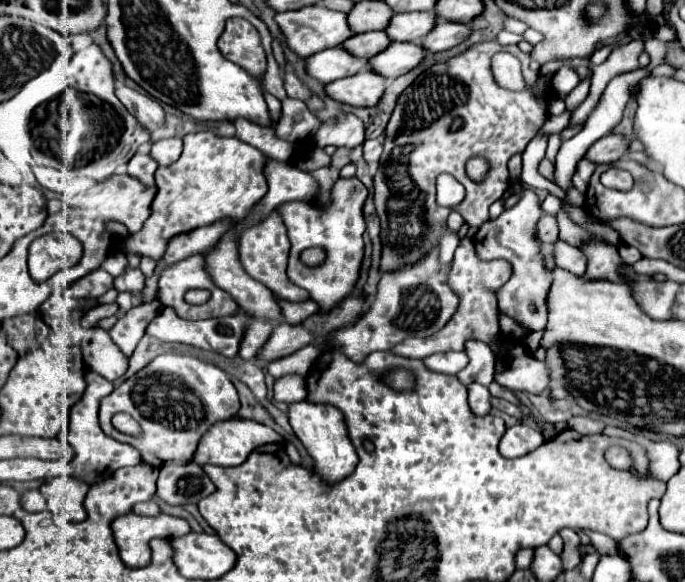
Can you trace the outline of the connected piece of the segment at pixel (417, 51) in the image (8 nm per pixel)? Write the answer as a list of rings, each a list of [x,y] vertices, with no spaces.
[[[392,43],[388,45],[382,53],[376,53],[370,61],[368,67],[370,71],[386,77],[386,79],[396,79],[410,69],[414,69],[424,57],[424,51],[420,45],[410,45],[410,43]]]

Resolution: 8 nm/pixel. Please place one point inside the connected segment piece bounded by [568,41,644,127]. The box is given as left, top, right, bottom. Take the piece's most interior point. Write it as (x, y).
(623, 58)

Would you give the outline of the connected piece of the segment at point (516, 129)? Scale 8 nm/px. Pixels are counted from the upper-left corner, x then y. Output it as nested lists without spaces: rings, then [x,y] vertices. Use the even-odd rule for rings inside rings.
[[[494,41],[474,43],[460,55],[450,57],[444,63],[436,63],[424,73],[416,77],[416,81],[402,91],[398,97],[396,109],[386,127],[386,143],[380,159],[380,169],[374,177],[374,205],[376,215],[380,217],[380,239],[382,239],[382,257],[380,257],[380,273],[398,273],[404,267],[412,267],[420,263],[436,245],[444,231],[444,219],[448,217],[448,209],[436,203],[436,177],[440,173],[450,173],[466,187],[466,199],[454,207],[461,213],[470,227],[479,228],[488,219],[488,207],[504,195],[510,187],[508,161],[512,155],[522,153],[530,139],[538,133],[538,129],[546,121],[546,109],[530,91],[508,91],[496,85],[490,71],[490,57],[498,51],[508,51],[516,55],[522,63],[522,75],[528,85],[534,83],[538,73],[530,71],[530,57],[522,53],[516,45],[498,45]],[[472,157],[484,157],[490,165],[488,173],[480,183],[472,181],[466,173],[466,163]]]

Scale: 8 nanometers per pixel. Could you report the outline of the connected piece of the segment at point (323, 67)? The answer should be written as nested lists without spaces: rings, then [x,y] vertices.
[[[342,47],[318,51],[306,57],[304,61],[306,61],[306,73],[324,85],[342,77],[356,75],[358,71],[366,71],[366,61],[346,53]]]

